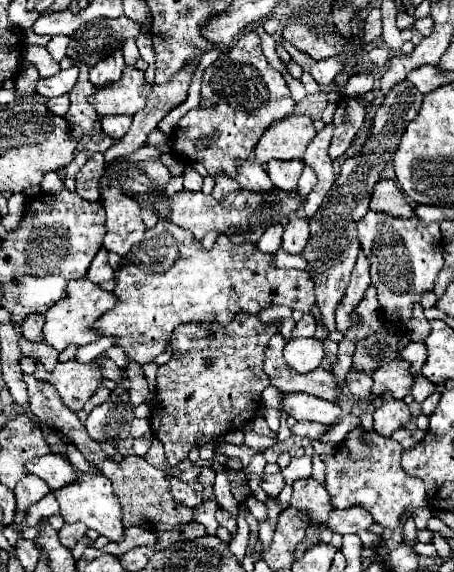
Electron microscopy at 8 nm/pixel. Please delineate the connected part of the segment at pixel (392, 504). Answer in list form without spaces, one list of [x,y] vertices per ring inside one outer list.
[[[357,426],[351,430],[335,454],[321,456],[327,464],[327,492],[337,508],[363,506],[371,512],[373,520],[385,528],[395,528],[405,510],[415,510],[427,504],[423,480],[409,476],[401,468],[403,446],[391,438],[379,436],[375,430]]]

